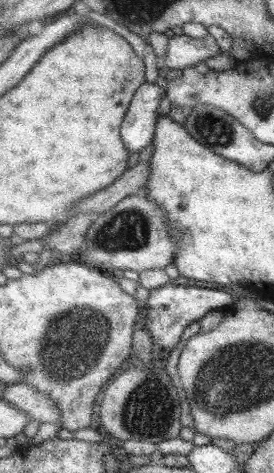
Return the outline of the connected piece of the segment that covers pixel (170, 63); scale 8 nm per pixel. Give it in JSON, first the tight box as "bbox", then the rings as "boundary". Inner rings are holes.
{"bbox":[160,34,221,70],"boundary":[[[182,34],[168,39],[165,55],[160,58],[165,69],[183,70],[219,53],[221,52],[218,51],[217,44],[210,34],[203,38],[192,38]]]}

